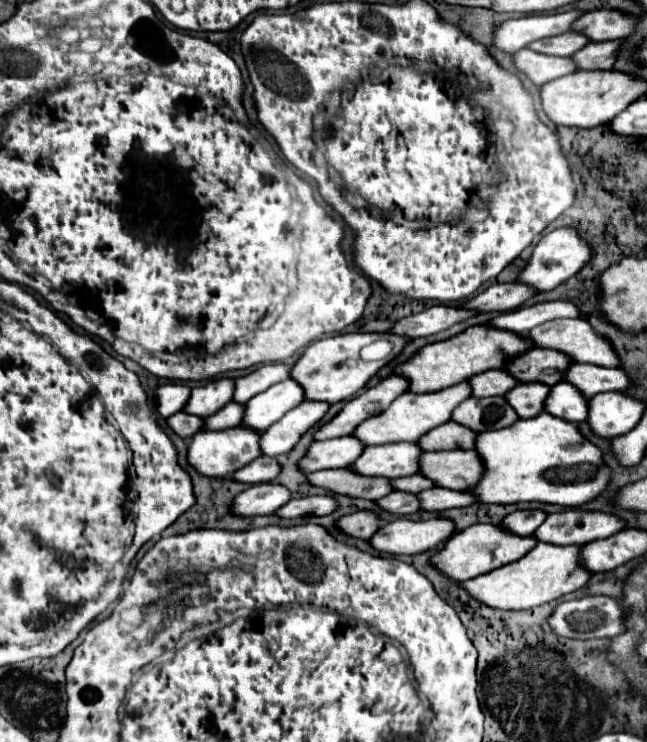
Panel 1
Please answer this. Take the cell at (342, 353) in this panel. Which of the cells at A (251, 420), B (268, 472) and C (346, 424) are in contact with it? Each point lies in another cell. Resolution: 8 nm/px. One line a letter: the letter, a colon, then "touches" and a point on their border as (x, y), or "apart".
A: touches (300, 384)
B: apart
C: touches (355, 396)

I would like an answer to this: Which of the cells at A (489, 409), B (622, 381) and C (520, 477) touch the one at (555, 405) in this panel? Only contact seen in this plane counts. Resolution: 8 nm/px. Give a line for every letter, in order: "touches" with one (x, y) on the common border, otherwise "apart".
A: apart
B: touches (577, 389)
C: touches (560, 417)

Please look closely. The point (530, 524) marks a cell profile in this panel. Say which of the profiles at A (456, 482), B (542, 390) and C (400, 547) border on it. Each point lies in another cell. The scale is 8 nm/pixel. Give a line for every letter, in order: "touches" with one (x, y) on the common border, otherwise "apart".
A: apart
B: apart
C: apart

